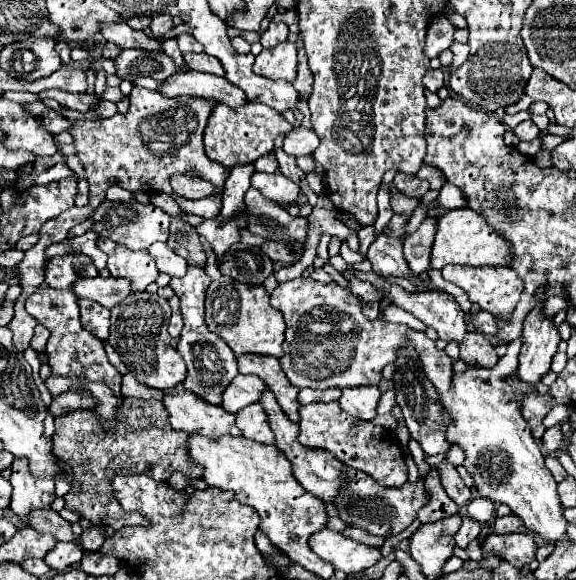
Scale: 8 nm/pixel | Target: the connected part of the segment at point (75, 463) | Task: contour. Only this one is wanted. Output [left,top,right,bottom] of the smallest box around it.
[54,398,200,526]

